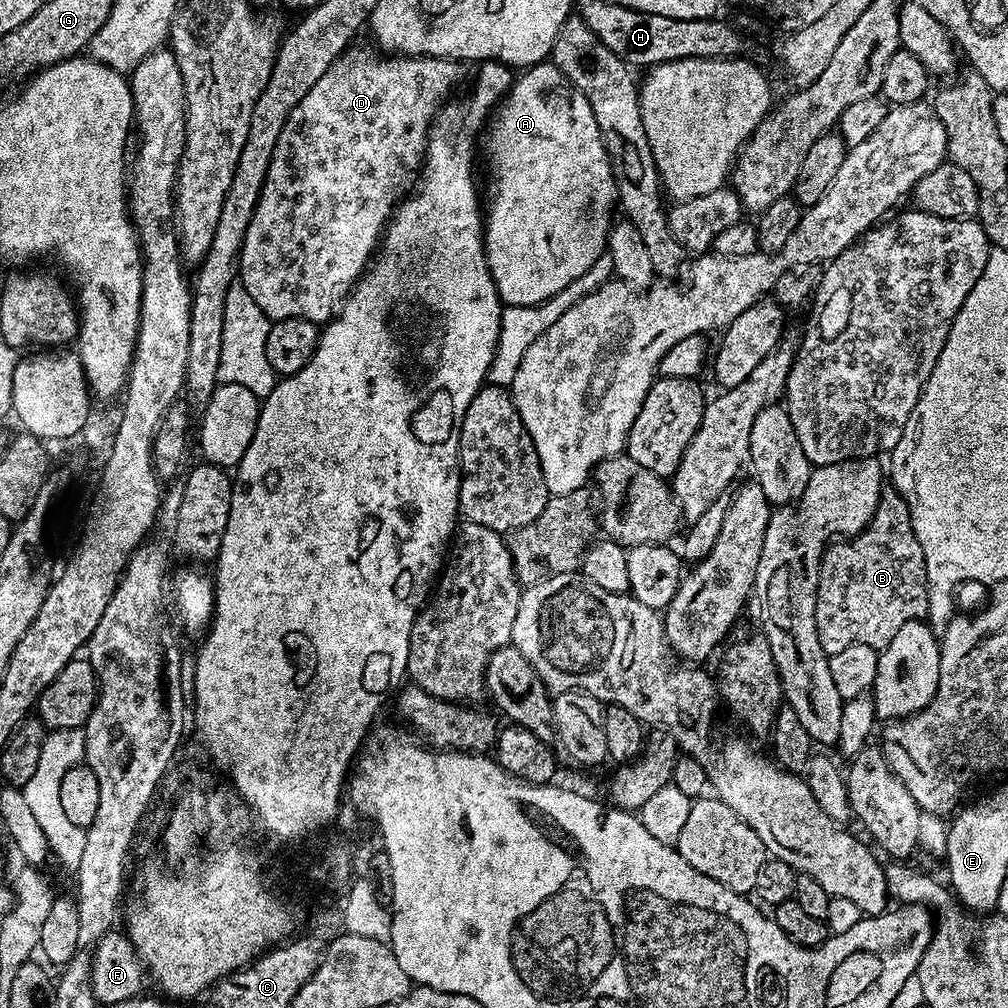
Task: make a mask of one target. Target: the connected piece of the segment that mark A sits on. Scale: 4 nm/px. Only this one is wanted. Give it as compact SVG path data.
M545 62L543 64L534 64L530 68L523 69L513 79L511 88L508 89L506 95L501 99L500 103L496 105L494 111L491 113L490 119L487 121L486 127L482 132L482 140L484 136L484 156L488 159L488 196L492 201L487 201L486 204L486 223L484 225L484 253L488 255L488 269L492 275L492 281L496 287L496 293L500 295L501 301L505 305L511 306L513 308L521 308L522 306L530 306L531 304L540 304L543 300L548 300L554 294L558 294L566 286L570 286L570 282L574 282L582 274L586 274L598 261L605 255L606 245L608 243L608 230L612 227L614 223L614 215L612 216L612 208L617 207L618 197L616 195L616 180L612 176L612 167L608 161L608 155L604 149L604 143L600 140L600 131L598 130L598 124L594 122L594 110L590 110L590 102L586 102L586 98L582 93L579 92L573 84L564 77L562 70L558 70L550 62Z

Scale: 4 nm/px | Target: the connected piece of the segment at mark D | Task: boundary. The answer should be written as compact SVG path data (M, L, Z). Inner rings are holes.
M349 47L347 52L343 52L330 66L330 70L326 70L326 74L322 74L322 78L314 82L306 98L302 98L302 102L298 102L298 106L290 110L290 118L286 118L286 126L282 126L282 134L278 134L278 142L274 146L274 154L266 170L266 182L260 191L254 218L250 218L250 226L246 230L244 244L240 248L238 280L272 322L298 318L310 320L317 326L323 326L335 317L344 297L351 292L352 285L364 275L369 267L380 243L381 235L388 221L392 219L392 213L396 211L396 205L415 185L422 167L424 149L428 146L430 125L435 121L436 114L445 101L453 95L451 94L452 87L460 80L461 65L455 60L437 56L381 54L376 50L371 52L368 48L356 47Z

